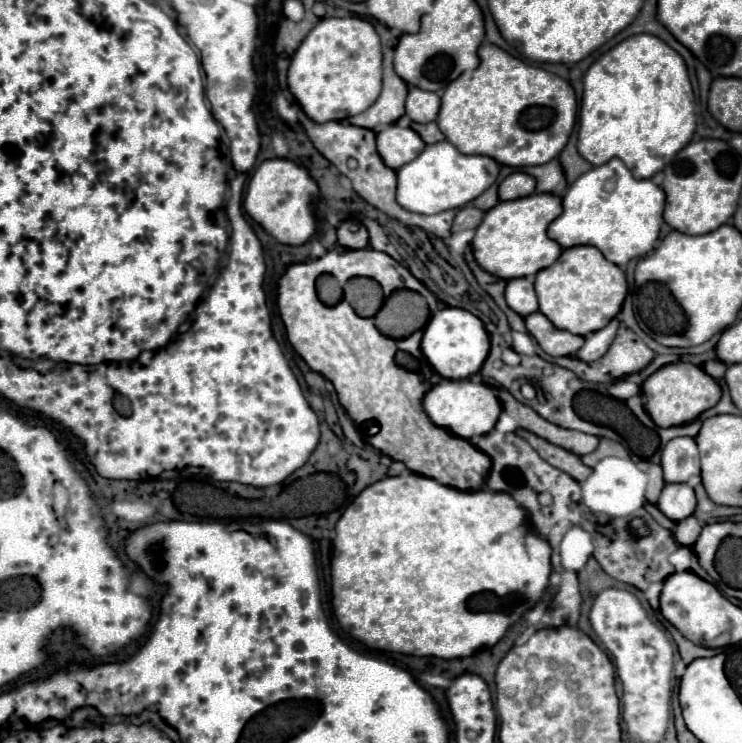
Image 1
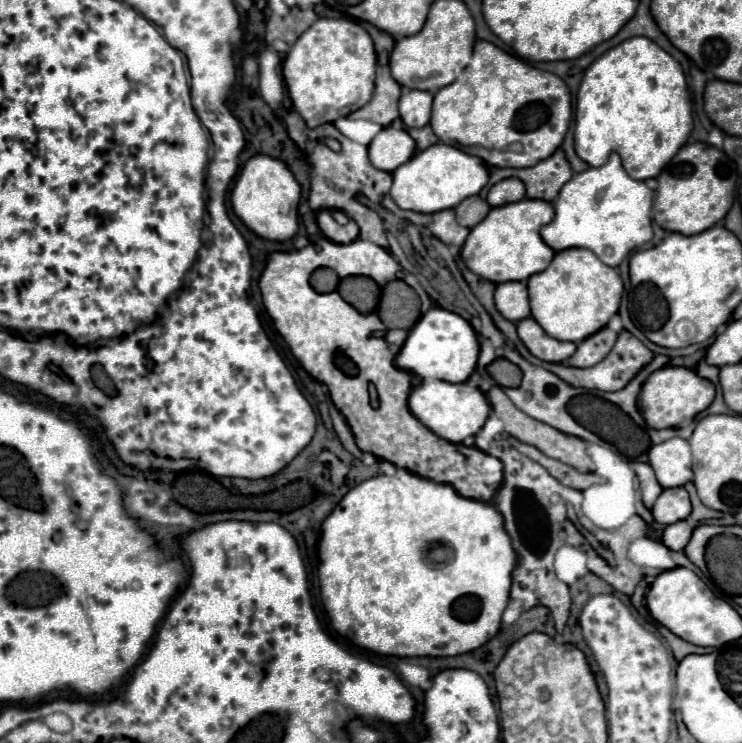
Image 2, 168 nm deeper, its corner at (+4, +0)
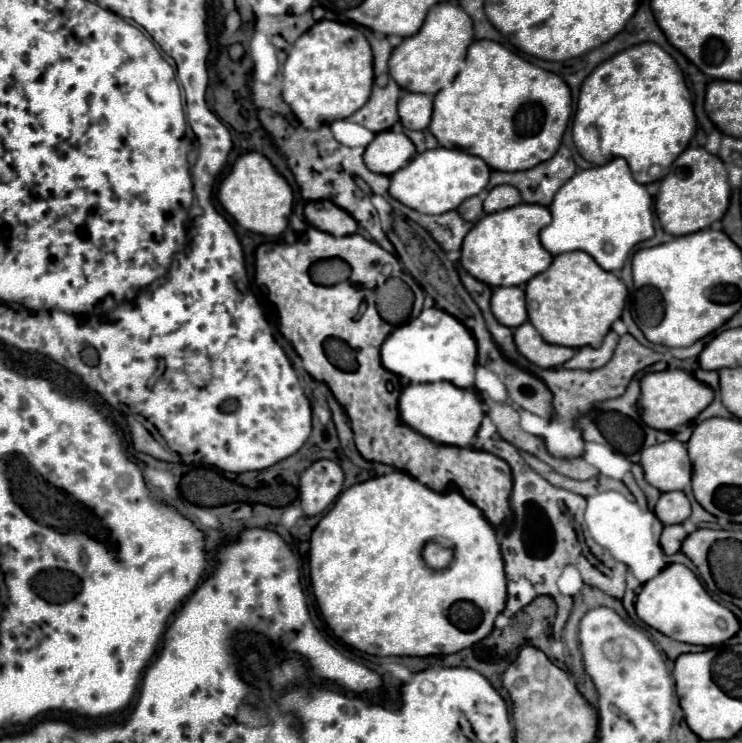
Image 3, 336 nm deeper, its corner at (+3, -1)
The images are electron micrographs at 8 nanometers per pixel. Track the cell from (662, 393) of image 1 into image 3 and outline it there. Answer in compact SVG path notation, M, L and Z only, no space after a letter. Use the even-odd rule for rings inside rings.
M663 370L645 374L641 380L641 408L643 408L643 422L649 428L673 432L677 426L687 424L697 418L713 400L713 390L701 384L693 374L683 370Z

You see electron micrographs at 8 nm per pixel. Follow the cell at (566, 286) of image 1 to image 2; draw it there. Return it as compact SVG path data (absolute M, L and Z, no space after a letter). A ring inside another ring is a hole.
M588 249L558 251L548 269L528 279L532 317L544 331L560 341L582 341L604 327L618 311L624 285L616 269L600 263Z

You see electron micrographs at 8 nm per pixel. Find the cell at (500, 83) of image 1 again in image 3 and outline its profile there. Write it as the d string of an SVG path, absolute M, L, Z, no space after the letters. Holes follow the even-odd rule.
M475 40L469 46L465 68L457 74L457 78L449 88L435 94L429 130L443 148L459 148L473 156L479 156L493 170L517 172L537 166L549 160L553 152L557 152L569 116L571 116L571 92L569 86L557 74L527 62L509 48L501 46L499 42Z

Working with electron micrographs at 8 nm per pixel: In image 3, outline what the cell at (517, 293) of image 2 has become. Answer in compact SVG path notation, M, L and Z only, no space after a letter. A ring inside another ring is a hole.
M519 286L511 288L495 288L491 298L491 310L495 318L507 328L517 328L527 322L525 310L525 292Z

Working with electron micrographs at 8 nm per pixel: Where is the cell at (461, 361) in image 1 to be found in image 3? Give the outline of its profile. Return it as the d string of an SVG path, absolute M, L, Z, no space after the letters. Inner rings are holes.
M429 308L401 326L397 326L381 344L381 364L409 382L451 382L459 388L471 388L475 380L477 346L466 325L451 314Z

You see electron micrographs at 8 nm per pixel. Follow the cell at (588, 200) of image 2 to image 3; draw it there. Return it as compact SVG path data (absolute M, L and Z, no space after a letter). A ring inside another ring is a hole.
M623 158L577 172L559 188L549 212L553 220L541 230L543 248L553 256L573 250L587 252L607 272L619 272L631 250L655 234L651 196L643 184L633 180Z

